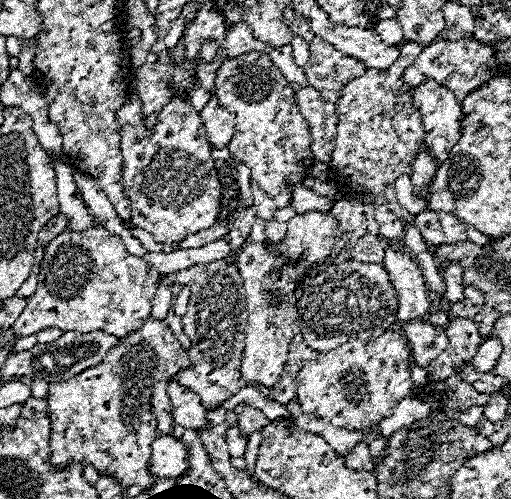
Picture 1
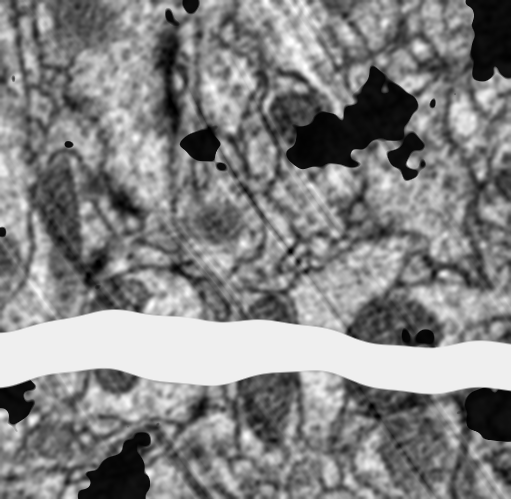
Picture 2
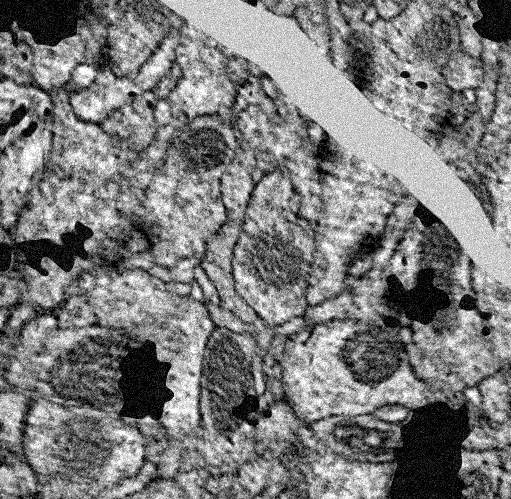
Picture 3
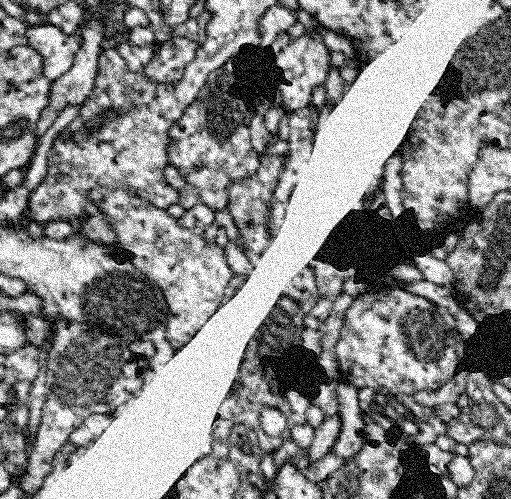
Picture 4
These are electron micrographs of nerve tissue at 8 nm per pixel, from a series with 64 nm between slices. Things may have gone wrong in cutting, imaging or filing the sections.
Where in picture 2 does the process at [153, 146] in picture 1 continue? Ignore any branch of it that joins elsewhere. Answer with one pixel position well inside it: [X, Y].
[222, 231]

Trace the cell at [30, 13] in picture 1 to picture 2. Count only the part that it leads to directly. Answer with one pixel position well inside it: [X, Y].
[55, 55]

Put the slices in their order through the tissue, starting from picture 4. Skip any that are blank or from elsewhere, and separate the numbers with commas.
4, 2, 3, 1

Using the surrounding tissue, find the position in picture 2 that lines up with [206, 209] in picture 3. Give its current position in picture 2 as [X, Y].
[292, 185]

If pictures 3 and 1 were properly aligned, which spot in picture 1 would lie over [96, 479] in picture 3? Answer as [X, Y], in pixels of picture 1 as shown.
[339, 413]

